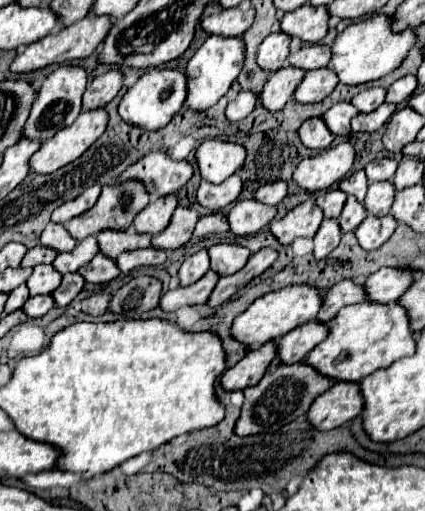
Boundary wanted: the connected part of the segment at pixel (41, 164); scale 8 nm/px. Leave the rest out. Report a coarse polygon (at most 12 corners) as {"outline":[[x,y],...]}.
{"outline":[[82,109],[30,159],[32,171],[72,163],[106,131],[108,111]]}

